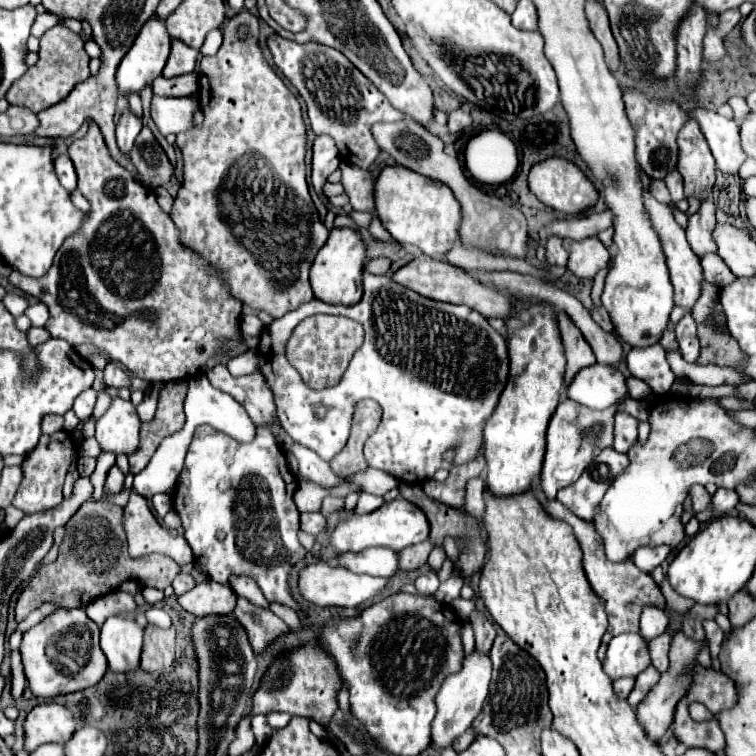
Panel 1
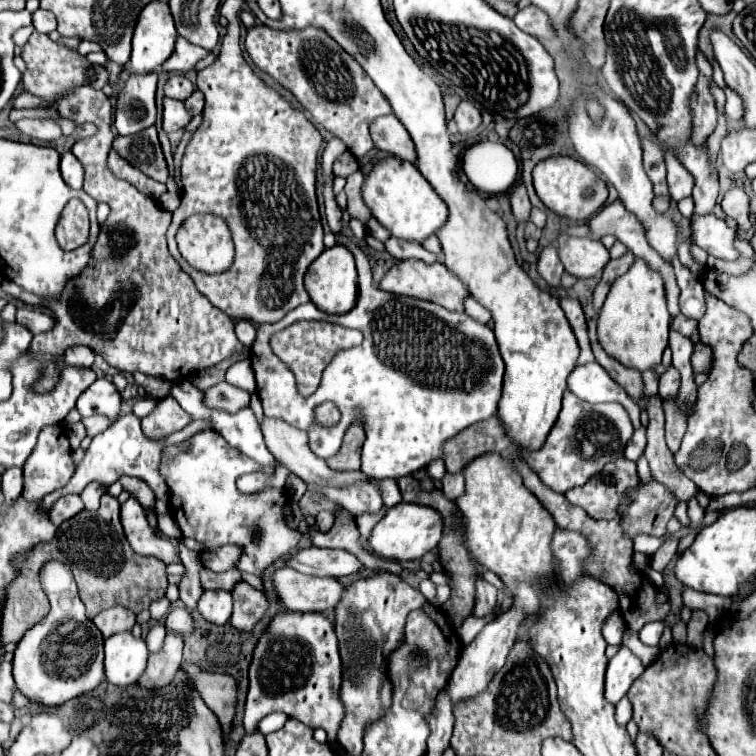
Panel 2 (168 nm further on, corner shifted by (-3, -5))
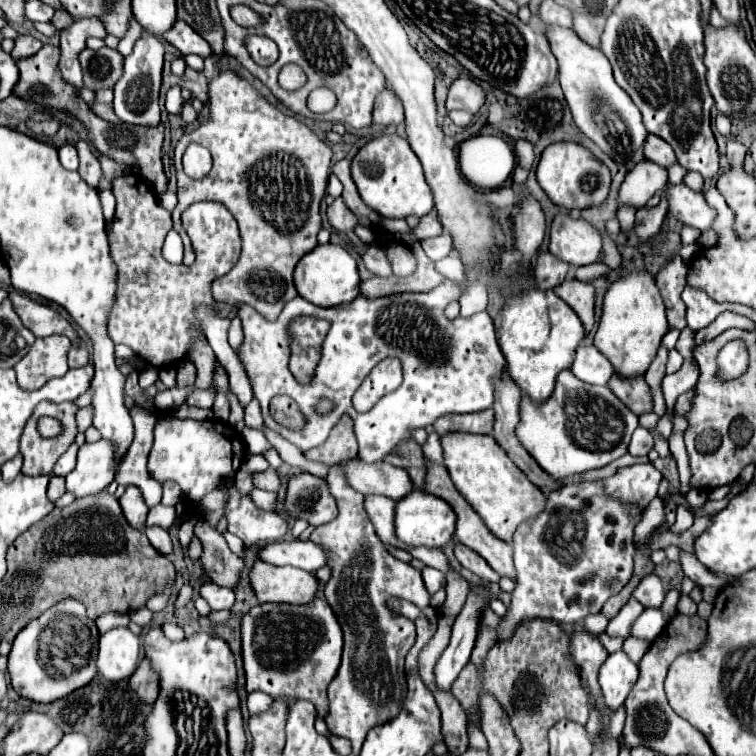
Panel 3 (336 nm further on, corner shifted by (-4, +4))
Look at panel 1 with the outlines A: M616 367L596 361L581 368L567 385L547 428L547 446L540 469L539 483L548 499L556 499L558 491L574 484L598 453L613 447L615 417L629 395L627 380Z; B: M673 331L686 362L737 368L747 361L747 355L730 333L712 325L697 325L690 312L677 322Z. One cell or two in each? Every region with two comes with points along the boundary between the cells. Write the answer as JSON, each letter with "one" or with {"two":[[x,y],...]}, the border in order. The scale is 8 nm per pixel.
{"A":{"two":[[564,396],[566,395],[578,403],[595,409],[607,407],[625,394],[627,396]]},"B":{"two":[[697,325],[696,335],[699,343],[697,362]]}}

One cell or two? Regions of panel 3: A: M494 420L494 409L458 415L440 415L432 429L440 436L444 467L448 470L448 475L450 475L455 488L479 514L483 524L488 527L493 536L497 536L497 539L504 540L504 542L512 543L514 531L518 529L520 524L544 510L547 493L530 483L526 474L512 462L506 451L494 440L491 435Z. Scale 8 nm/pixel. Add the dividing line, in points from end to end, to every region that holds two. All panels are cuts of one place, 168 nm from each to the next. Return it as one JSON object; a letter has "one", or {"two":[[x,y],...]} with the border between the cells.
{"A":{"two":[[490,435],[450,430],[440,436]]}}

